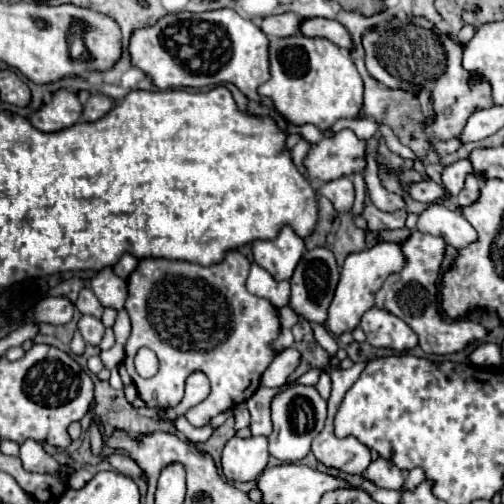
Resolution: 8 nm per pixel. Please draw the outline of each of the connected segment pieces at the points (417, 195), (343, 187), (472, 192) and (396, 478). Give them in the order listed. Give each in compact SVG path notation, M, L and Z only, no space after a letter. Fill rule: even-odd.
M432 180L410 182L410 184L404 186L404 190L406 190L416 202L426 202L426 204L430 204L430 202L442 198L442 196L446 198L446 192L442 190L442 186L436 184L436 182L432 182Z
M338 178L320 184L318 194L326 196L336 210L350 210L354 204L354 186L348 178Z
M468 174L468 176L466 176L466 184L464 184L462 192L458 194L458 204L460 204L460 206L466 206L466 204L474 202L474 200L478 198L478 190L480 190L478 180Z
M386 458L374 460L366 468L364 478L368 478L378 488L388 488L388 490L402 490L404 488L404 476L402 476L402 472L390 460L386 460Z

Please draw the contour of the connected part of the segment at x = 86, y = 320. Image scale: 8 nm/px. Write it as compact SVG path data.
M82 316L78 320L78 330L82 332L82 336L88 344L100 344L100 340L104 336L104 324L94 316Z

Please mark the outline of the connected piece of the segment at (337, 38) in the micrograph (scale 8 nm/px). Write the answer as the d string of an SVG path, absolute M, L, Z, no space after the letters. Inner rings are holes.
M308 18L308 20L302 20L300 22L300 34L312 36L312 38L316 38L316 36L318 38L328 38L336 46L346 48L346 50L352 50L350 34L336 20L328 20L328 18Z

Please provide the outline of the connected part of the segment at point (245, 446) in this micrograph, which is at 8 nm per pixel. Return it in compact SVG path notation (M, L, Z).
M264 436L252 438L230 438L222 450L222 472L228 480L250 482L266 468L268 462L268 440Z

